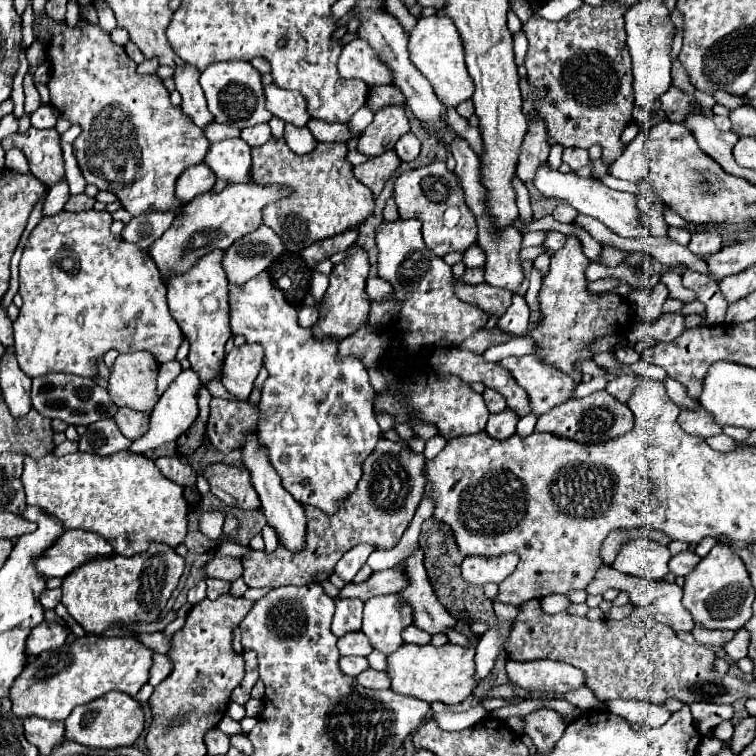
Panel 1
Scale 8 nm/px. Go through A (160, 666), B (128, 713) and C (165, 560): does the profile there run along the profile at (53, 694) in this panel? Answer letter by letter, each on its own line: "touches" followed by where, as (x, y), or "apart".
A: touches (151, 666)
B: touches (100, 696)
C: touches (96, 633)

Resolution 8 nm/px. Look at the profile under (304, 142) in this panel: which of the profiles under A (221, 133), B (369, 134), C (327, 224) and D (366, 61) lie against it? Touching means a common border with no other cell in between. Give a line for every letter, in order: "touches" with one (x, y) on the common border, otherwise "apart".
A: apart
B: apart
C: touches (293, 150)
D: apart

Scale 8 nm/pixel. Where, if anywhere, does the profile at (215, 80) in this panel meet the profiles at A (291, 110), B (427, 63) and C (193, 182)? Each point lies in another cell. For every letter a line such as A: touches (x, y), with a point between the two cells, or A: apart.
A: touches (264, 102)
B: apart
C: apart

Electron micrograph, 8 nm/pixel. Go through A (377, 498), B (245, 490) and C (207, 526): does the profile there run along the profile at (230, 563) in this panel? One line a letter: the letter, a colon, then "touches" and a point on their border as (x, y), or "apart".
A: touches (242, 567)
B: apart
C: apart

